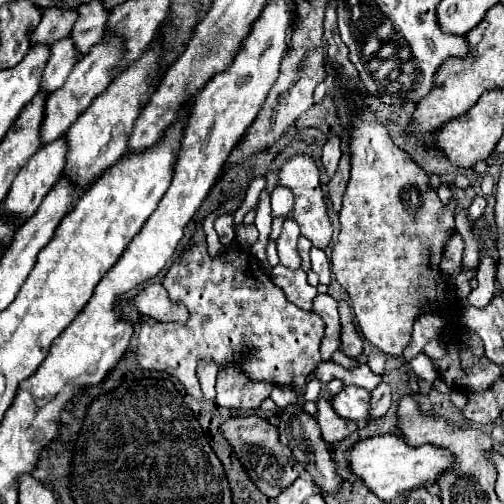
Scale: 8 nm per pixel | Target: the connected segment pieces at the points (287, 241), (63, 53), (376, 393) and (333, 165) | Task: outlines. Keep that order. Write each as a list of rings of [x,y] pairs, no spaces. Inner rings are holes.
[[[287,218],[283,224],[283,232],[277,238],[277,252],[283,266],[297,270],[301,268],[301,256],[297,252],[297,238],[299,238],[299,226],[293,218]]]
[[[71,34],[65,36],[65,40],[59,40],[59,44],[51,46],[51,58],[45,66],[43,80],[41,80],[41,90],[53,92],[61,88],[71,74],[71,68],[79,62],[79,50],[75,48],[75,42],[71,40]]]
[[[381,382],[373,392],[371,392],[371,418],[383,416],[391,406],[391,386]]]
[[[329,136],[329,138],[327,138],[327,144],[323,146],[323,156],[321,156],[321,162],[323,162],[325,174],[327,174],[329,178],[331,178],[331,176],[335,176],[335,170],[337,170],[339,158],[341,158],[341,150],[339,150],[339,136]]]

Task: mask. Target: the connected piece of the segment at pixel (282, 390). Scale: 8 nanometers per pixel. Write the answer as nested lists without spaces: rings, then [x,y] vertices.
[[[274,386],[270,398],[281,409],[285,409],[290,405],[296,406],[298,403],[296,391],[285,386]]]

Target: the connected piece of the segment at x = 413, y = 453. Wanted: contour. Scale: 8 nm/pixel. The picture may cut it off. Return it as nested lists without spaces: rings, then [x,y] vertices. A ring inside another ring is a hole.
[[[377,434],[373,438],[357,442],[351,452],[347,452],[347,460],[353,472],[369,486],[369,490],[385,502],[409,494],[415,488],[437,484],[437,478],[443,476],[443,472],[451,472],[451,468],[455,466],[455,456],[451,456],[447,448],[433,444],[407,446],[407,442],[397,434]]]

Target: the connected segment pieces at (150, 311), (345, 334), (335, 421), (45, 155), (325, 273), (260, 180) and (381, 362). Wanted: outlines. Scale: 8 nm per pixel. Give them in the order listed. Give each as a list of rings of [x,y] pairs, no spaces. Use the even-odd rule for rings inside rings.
[[[159,282],[149,284],[145,290],[141,290],[133,300],[131,306],[139,310],[143,316],[151,316],[159,322],[179,322],[183,324],[187,320],[187,308],[181,304],[173,304],[165,292],[165,288]]]
[[[339,302],[339,314],[341,314],[341,326],[343,326],[341,350],[345,352],[345,356],[357,360],[363,354],[363,340],[353,324],[353,314],[351,314],[351,308],[347,306],[347,302]]]
[[[319,398],[315,404],[317,404],[315,420],[321,426],[321,434],[323,434],[325,442],[329,442],[329,444],[341,442],[341,440],[345,440],[347,436],[351,436],[359,428],[355,422],[347,422],[341,416],[335,416],[335,410],[331,408],[329,400]]]
[[[65,134],[59,136],[57,140],[53,140],[51,144],[45,144],[39,152],[35,152],[35,156],[31,156],[31,160],[25,164],[25,168],[19,170],[17,178],[13,180],[11,190],[9,190],[9,194],[3,202],[3,212],[7,212],[9,216],[19,216],[19,222],[23,224],[39,208],[41,200],[51,190],[51,186],[59,180],[59,176],[63,172],[65,156],[67,156],[67,138],[65,138]]]
[[[311,248],[311,270],[319,276],[321,284],[331,282],[331,264],[321,248]]]
[[[263,176],[257,177],[251,182],[244,201],[233,215],[234,227],[242,224],[244,216],[257,205],[259,195],[264,190],[266,182],[267,180]]]
[[[375,352],[375,354],[369,354],[367,356],[367,366],[375,372],[375,374],[383,374],[383,366],[385,366],[385,356]]]

